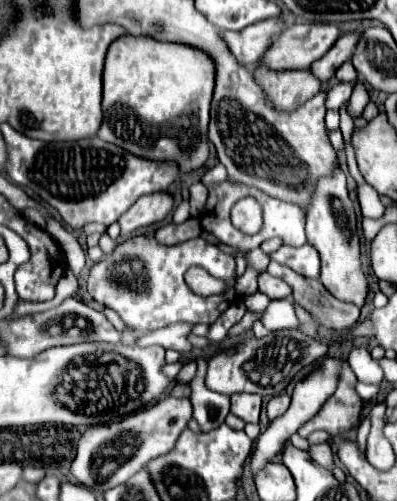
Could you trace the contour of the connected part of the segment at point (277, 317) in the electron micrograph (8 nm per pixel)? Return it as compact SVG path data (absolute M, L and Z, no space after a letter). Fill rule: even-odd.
M271 300L271 304L267 306L261 322L263 322L263 326L269 332L297 330L297 328L301 328L301 322L295 316L291 300Z

